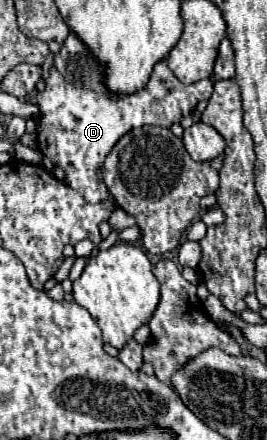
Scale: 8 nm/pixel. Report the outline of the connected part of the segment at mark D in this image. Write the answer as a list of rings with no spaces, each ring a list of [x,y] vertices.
[[[69,33],[61,51],[55,53],[45,91],[35,91],[27,97],[27,101],[39,109],[35,117],[35,123],[39,125],[39,141],[55,143],[55,155],[51,159],[65,171],[65,183],[93,203],[109,197],[101,177],[101,165],[125,133],[143,125],[171,129],[183,115],[193,111],[201,99],[209,99],[213,93],[213,81],[209,77],[193,85],[181,83],[167,67],[167,59],[161,59],[153,67],[147,85],[137,93],[113,95],[103,79],[105,67],[75,33]]]

